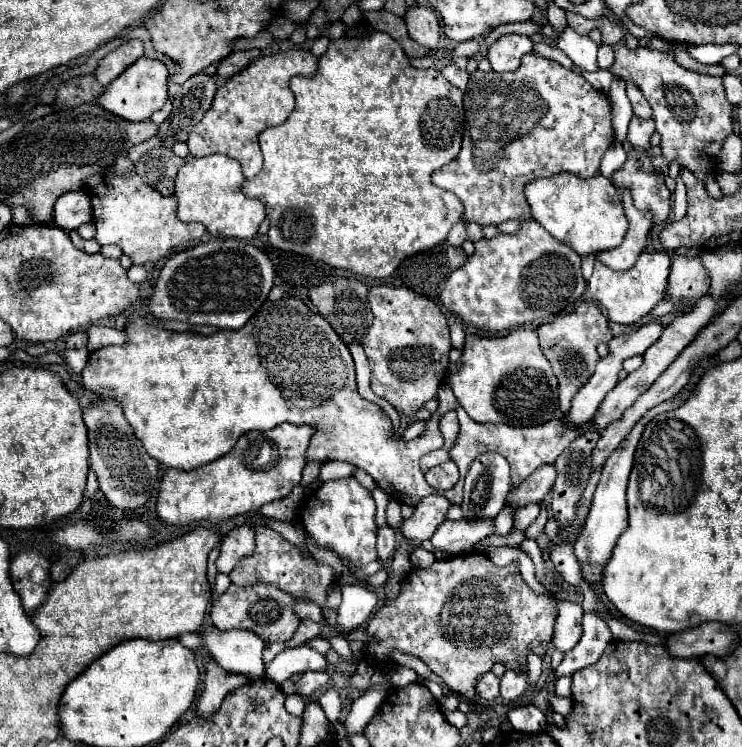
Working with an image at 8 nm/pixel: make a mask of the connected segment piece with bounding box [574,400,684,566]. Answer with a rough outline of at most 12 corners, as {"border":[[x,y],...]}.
{"border":[[666,400],[644,414],[606,460],[586,526],[580,564],[606,566],[626,530],[626,484],[650,418],[684,404]]}

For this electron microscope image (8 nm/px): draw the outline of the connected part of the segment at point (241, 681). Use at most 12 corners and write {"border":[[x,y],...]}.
{"border":[[204,658],[204,690],[196,716],[210,718],[230,690],[244,686],[244,676],[234,676]]}

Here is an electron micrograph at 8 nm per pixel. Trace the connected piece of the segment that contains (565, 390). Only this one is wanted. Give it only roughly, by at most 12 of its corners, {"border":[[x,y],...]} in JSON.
{"border":[[586,300],[538,326],[542,352],[558,378],[560,410],[612,338],[608,318]]}

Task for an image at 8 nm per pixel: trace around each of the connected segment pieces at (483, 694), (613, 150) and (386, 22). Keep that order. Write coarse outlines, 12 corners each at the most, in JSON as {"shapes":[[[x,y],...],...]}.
{"shapes":[[[486,672],[476,684],[484,700],[498,698],[500,680],[494,672]],[[620,142],[606,150],[600,172],[606,178],[620,168],[626,160]],[[388,10],[364,14],[364,22],[390,34],[410,58],[432,56],[418,46],[400,16]]]}

